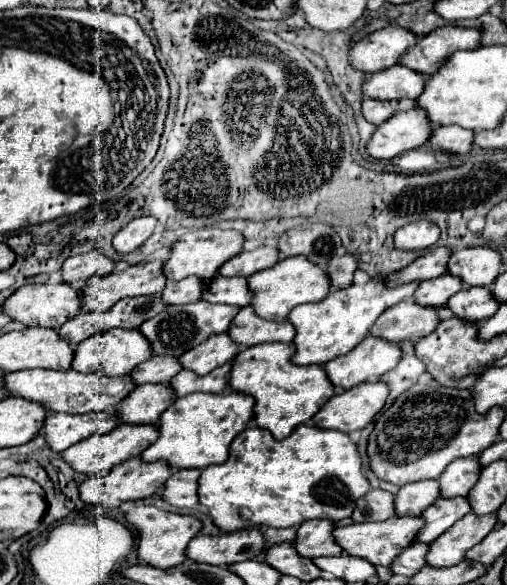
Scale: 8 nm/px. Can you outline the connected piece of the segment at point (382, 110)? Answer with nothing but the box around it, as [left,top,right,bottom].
[361,98,397,124]

